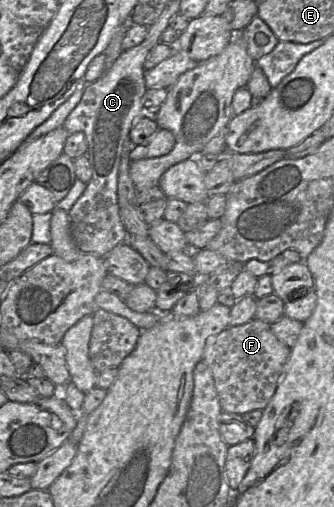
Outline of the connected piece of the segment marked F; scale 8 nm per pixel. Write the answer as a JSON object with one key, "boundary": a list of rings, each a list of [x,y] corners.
{"boundary":[[[255,318],[243,325],[228,327],[213,337],[202,361],[212,371],[222,411],[244,415],[263,410],[275,393],[290,350],[272,333],[270,324]]]}

